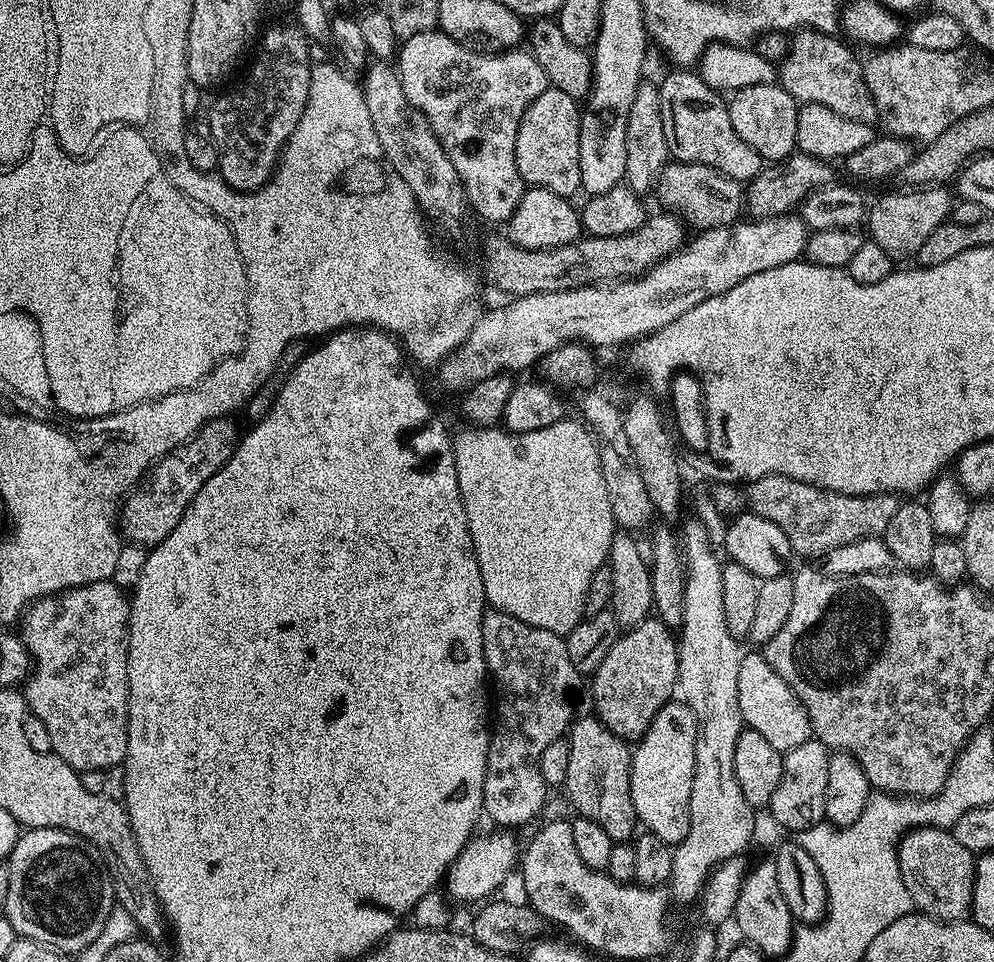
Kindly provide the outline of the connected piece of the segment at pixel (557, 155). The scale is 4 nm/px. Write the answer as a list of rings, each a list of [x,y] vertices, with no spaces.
[[[549,86],[522,115],[518,126],[514,158],[525,185],[545,188],[559,196],[575,197],[580,186],[580,114],[581,105],[570,94]]]

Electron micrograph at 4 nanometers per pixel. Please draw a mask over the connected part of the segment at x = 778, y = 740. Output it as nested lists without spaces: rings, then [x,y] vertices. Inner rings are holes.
[[[745,651],[742,666],[738,666],[738,710],[742,710],[745,725],[758,730],[758,734],[762,734],[762,738],[766,738],[766,742],[782,754],[813,739],[807,710],[794,690],[790,690],[787,682],[772,669],[770,662],[766,662],[759,651]]]

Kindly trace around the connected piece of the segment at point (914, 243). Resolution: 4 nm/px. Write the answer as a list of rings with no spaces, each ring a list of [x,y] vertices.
[[[912,186],[904,191],[908,192],[888,192],[878,197],[876,204],[874,200],[869,207],[866,217],[867,235],[893,258],[915,257],[922,242],[926,242],[926,238],[930,238],[930,234],[951,217],[954,203],[953,193],[944,186]]]

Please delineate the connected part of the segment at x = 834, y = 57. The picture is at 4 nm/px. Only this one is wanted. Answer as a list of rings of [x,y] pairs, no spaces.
[[[814,28],[797,31],[791,37],[788,52],[778,65],[778,83],[800,104],[825,104],[830,106],[830,110],[834,110],[836,114],[842,114],[844,118],[854,118],[856,122],[875,125],[878,120],[876,103],[870,94],[870,86],[866,86],[861,57],[856,57],[847,48],[849,45],[843,39],[840,41],[838,37],[839,35],[831,32],[818,32]]]

